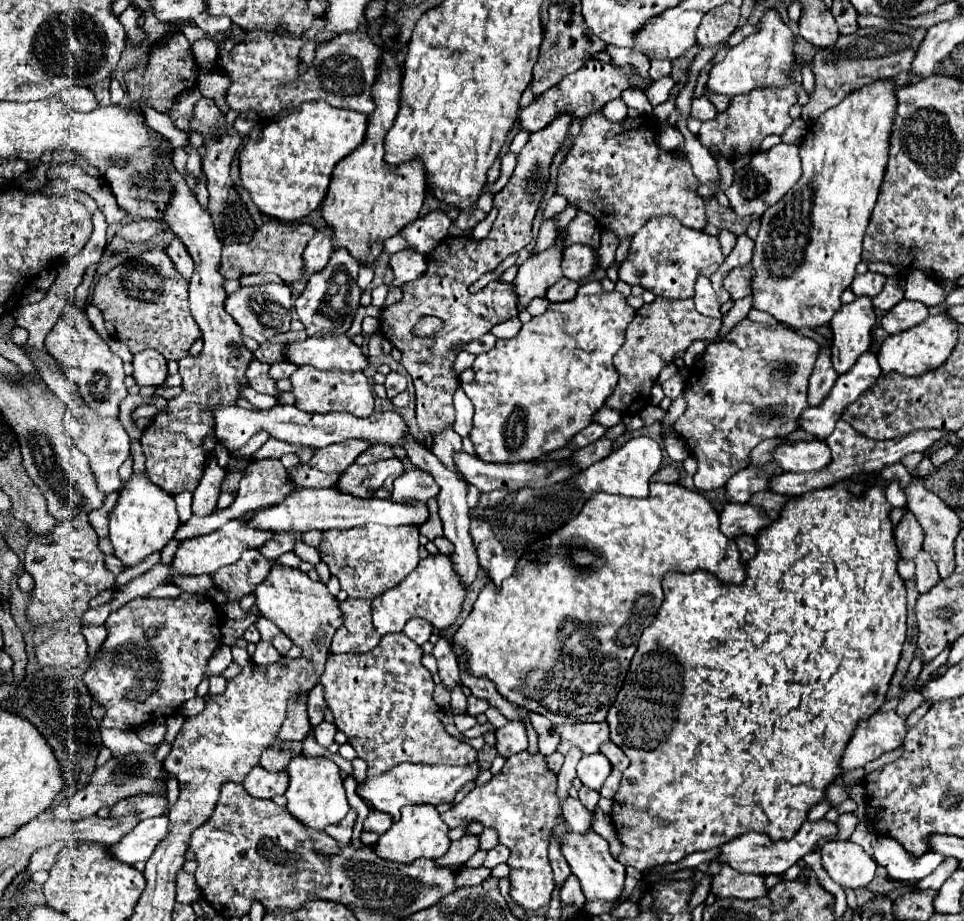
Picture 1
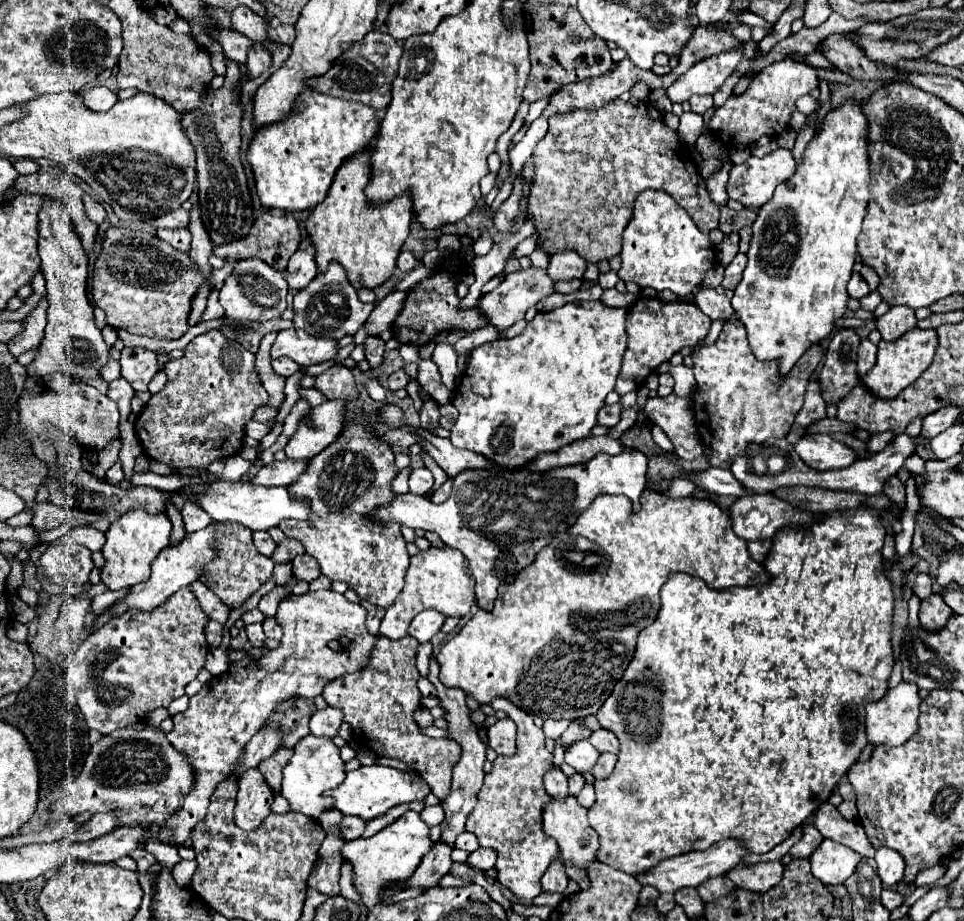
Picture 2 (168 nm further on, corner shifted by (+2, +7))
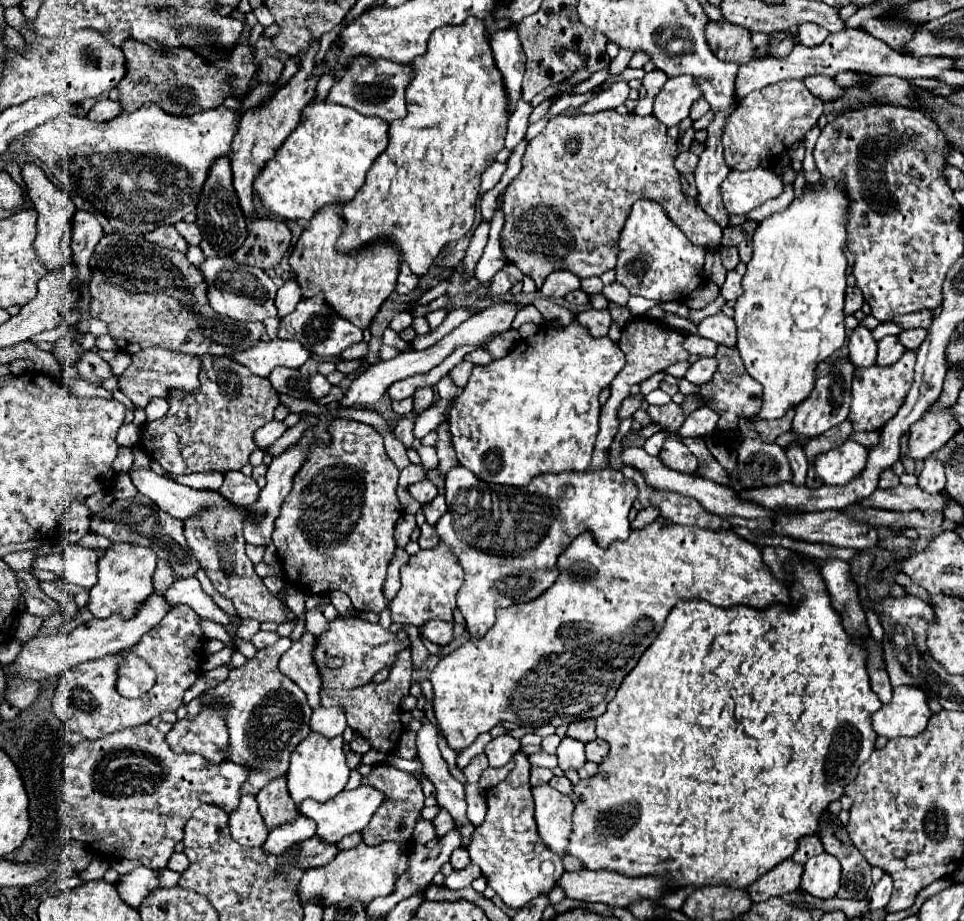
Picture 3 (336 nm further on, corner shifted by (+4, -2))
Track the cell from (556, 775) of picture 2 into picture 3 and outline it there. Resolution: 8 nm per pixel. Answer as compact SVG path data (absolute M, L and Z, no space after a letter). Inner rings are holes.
M531 767L531 785L541 785L541 783L547 783L549 779L553 777L553 773L549 769L543 769L543 767Z

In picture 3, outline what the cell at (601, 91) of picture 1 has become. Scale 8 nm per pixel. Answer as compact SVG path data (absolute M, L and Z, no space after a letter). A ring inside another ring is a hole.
M719 19L717 23L711 21L707 23L705 35L709 47L721 61L743 65L755 57L757 47L751 41L751 33L741 25L729 23L725 19Z

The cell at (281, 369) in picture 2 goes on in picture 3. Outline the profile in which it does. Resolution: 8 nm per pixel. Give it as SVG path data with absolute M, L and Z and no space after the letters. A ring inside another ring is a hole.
M275 367L275 371L269 375L269 381L273 383L275 391L281 395L297 399L305 399L309 395L309 381L299 373L299 369Z

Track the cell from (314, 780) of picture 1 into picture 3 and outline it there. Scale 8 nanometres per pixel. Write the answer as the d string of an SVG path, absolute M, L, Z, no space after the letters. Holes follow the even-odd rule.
M313 733L305 737L291 753L291 765L287 771L287 789L295 805L301 805L305 799L315 801L327 801L333 799L337 793L343 791L347 779L349 779L349 767L343 753L343 737L325 737L321 733Z

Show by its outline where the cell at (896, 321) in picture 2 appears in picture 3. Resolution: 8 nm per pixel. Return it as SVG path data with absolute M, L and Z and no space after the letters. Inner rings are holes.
M887 335L879 341L879 353L877 353L875 365L889 367L897 363L897 359L901 359L903 353L905 353L905 347L899 343L899 339L895 335Z

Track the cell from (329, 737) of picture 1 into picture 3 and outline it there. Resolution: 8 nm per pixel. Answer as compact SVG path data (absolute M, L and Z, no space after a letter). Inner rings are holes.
M315 707L311 715L311 731L319 731L325 737L337 737L345 731L347 719L339 707Z

